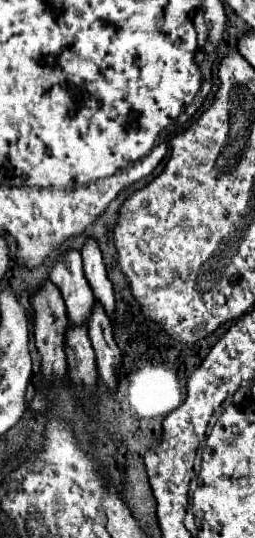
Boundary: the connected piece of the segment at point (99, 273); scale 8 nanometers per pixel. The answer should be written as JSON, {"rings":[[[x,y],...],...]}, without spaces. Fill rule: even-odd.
{"rings":[[[93,237],[85,239],[81,255],[83,255],[83,271],[85,271],[85,277],[87,277],[89,285],[95,293],[97,301],[101,301],[107,315],[113,319],[113,311],[115,311],[113,287],[111,287],[111,281],[107,279],[107,273],[105,273],[105,263],[103,263],[103,257],[101,257],[101,249],[99,249],[99,245]]]}

